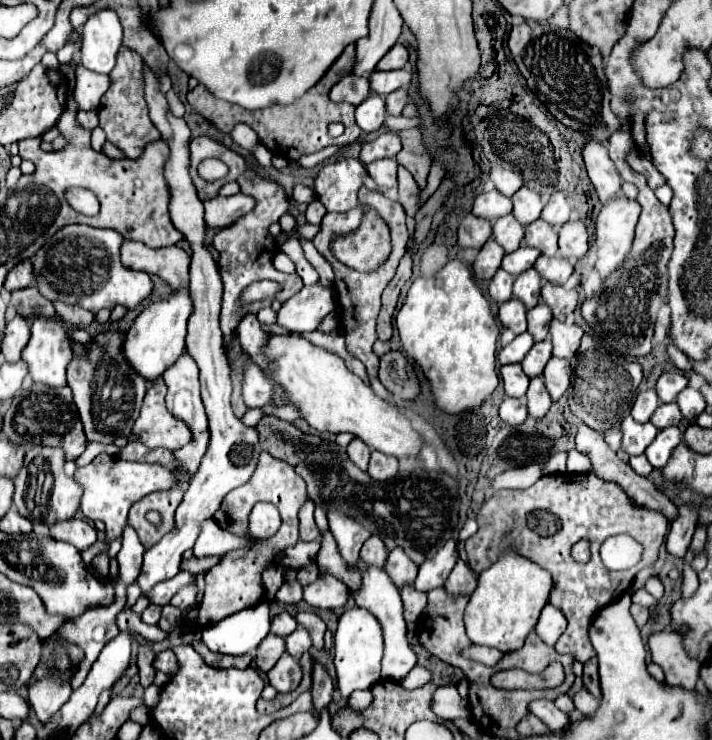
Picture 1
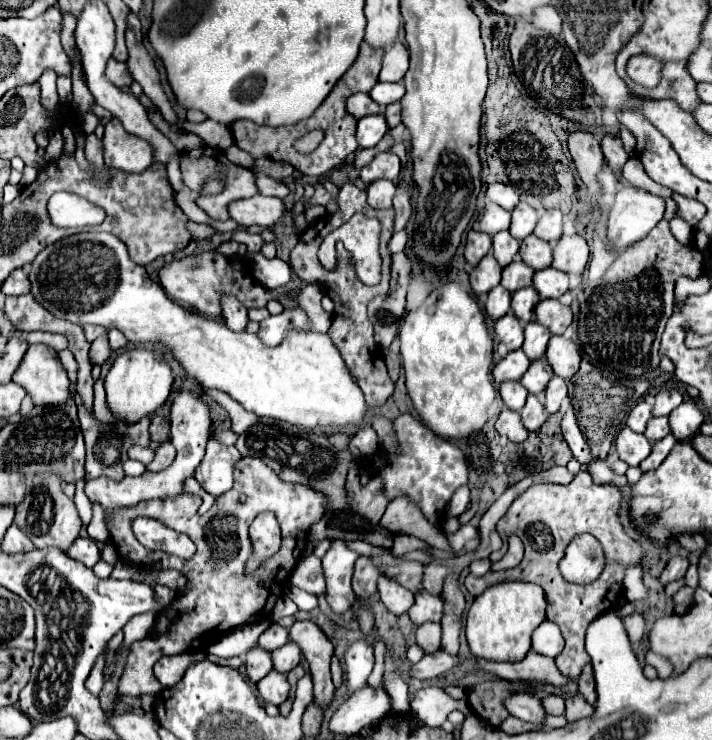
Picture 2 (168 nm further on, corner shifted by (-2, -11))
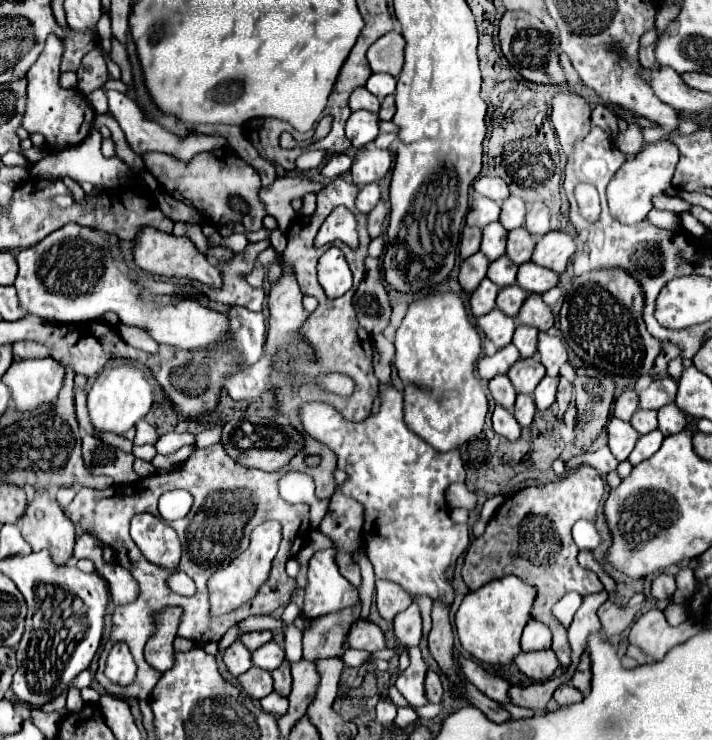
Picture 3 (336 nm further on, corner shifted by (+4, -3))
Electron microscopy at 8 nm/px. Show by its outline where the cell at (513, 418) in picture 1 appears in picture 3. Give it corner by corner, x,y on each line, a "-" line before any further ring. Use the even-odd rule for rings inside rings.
502,406
494,408
494,412
492,412
492,426
494,426
494,432
504,436
506,440
518,440
520,438
522,426
516,422
512,412
502,408

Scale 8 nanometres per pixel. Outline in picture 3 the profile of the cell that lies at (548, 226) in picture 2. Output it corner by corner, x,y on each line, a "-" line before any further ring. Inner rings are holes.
544,202
532,204
528,214
526,214
526,224
524,226
536,238
550,232
550,210
548,210
548,206

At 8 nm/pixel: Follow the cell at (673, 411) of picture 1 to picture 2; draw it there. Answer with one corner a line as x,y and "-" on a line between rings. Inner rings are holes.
652,418
652,420
648,420
648,428
646,428
644,436
646,436
650,442
656,442
656,440
664,438
666,434
670,434
668,418

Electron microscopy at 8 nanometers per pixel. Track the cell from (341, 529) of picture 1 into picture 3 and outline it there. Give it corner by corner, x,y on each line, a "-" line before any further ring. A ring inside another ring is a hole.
334,548
318,550
308,562
308,588
304,592
302,616
314,620
354,604
358,604
358,590
340,576

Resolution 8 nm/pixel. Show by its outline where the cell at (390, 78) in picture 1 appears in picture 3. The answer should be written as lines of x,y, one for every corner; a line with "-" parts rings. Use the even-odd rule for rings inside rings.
372,74
370,80
366,82
366,88
378,96
380,100
384,100
388,94
394,94
396,90
396,78
388,76
388,74

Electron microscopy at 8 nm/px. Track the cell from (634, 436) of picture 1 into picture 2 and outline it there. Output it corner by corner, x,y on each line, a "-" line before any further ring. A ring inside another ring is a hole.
624,428
616,438
616,450
620,460
624,460
628,466
638,466
650,454
652,444
644,434
636,434
630,428

